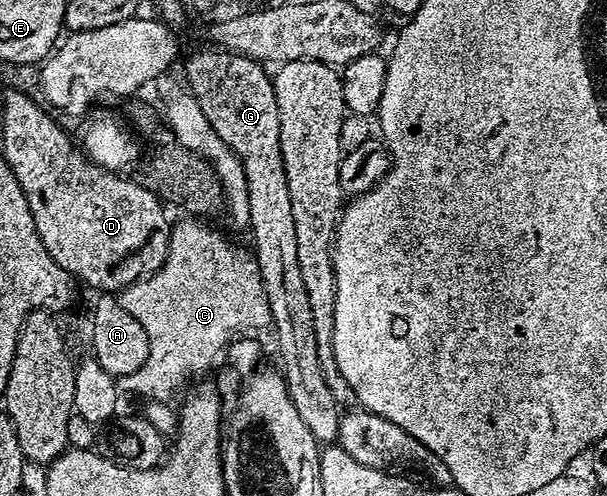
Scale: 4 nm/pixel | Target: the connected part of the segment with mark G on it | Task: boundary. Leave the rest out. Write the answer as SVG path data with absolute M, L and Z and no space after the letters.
M215 45L204 46L188 57L185 83L197 105L201 105L201 113L205 113L205 121L209 121L213 133L217 133L217 137L229 145L245 169L249 228L255 234L253 252L272 311L275 339L279 342L278 366L287 382L287 392L293 405L297 405L297 413L301 413L301 421L309 425L309 433L313 433L321 445L331 445L339 438L338 429L345 411L333 398L317 357L317 337L314 336L309 293L306 292L297 263L296 226L282 163L281 126L272 76L267 75L268 68L255 59Z

